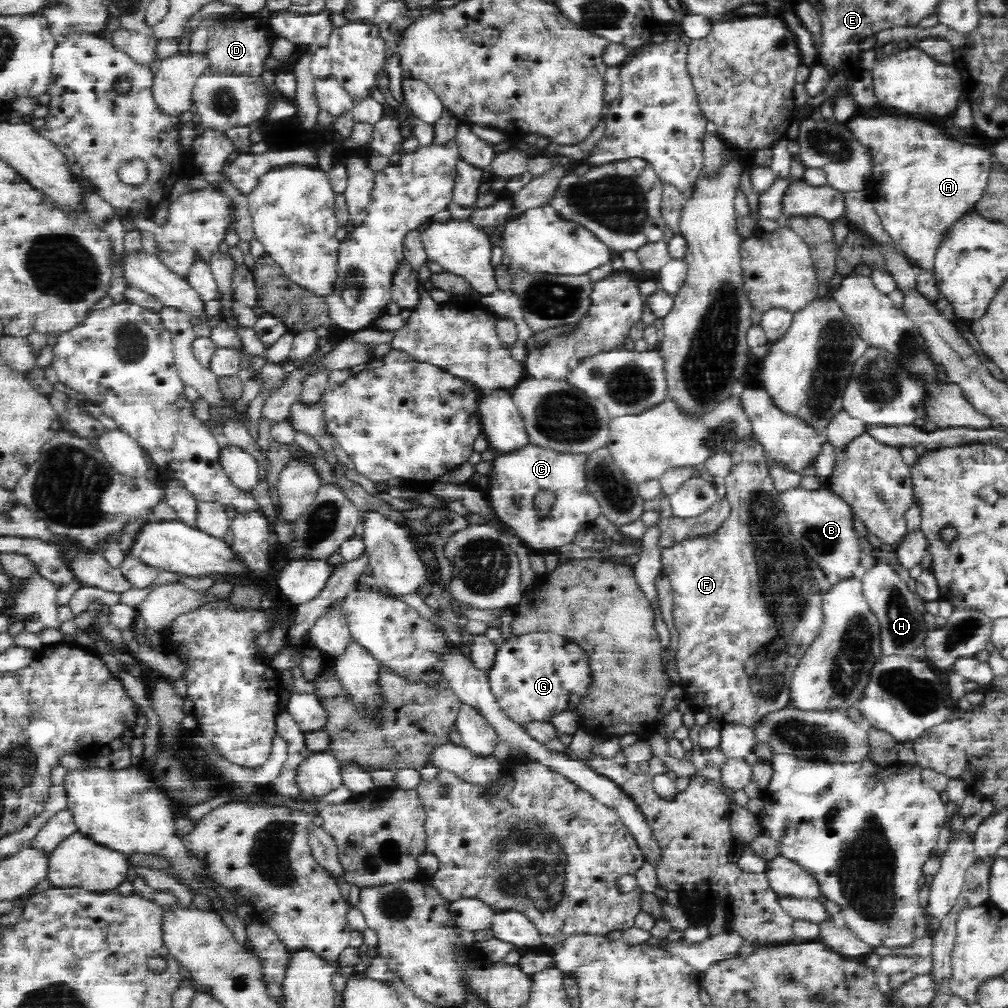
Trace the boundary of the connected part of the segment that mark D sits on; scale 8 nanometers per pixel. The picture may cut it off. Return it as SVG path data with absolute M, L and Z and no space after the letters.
M243 18L236 22L214 23L208 27L206 52L209 65L224 73L260 77L265 70L265 58L270 55L268 42L272 36L268 22Z

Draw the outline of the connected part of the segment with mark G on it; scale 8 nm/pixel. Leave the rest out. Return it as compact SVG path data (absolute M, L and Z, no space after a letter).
M530 632L511 636L496 650L496 664L488 672L490 690L506 716L518 724L539 720L549 722L563 711L574 711L591 682L588 658L582 649L557 634Z

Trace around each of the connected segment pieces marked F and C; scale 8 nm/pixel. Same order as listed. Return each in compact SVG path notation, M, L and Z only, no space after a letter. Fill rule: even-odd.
M756 438L746 440L738 444L735 450L732 450L732 468L730 474L725 476L726 499L730 501L730 516L724 520L724 524L714 532L708 539L688 539L682 543L673 545L670 548L660 547L660 560L662 563L661 572L666 575L672 585L673 607L672 612L674 620L676 620L676 628L680 632L680 640L678 640L678 650L673 649L675 677L676 682L685 692L686 699L691 700L695 711L704 711L710 715L712 722L719 727L726 724L743 724L748 728L755 728L760 724L760 720L766 718L770 712L776 712L786 708L792 703L791 680L800 660L804 658L808 647L817 634L820 632L823 623L823 608L821 600L823 594L828 592L831 587L830 580L824 575L824 571L820 569L820 565L808 557L804 548L793 538L790 532L786 513L783 511L783 504L780 500L780 493L774 486L772 477L770 476L770 468L763 446Z
M528 444L510 455L495 454L494 460L490 462L492 468L488 473L489 482L485 497L495 516L512 531L512 534L519 536L528 550L541 554L557 552L560 547L572 543L575 532L591 528L594 520L601 514L598 501L588 491L587 460L588 454L561 453L533 444ZM539 490L548 490L556 496L556 501L548 516L540 516L534 506L534 495Z

